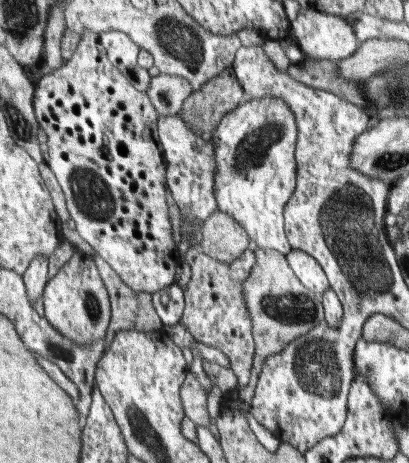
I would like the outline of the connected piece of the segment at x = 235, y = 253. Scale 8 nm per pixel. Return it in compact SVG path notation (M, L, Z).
M216 209L204 221L202 242L199 248L206 255L222 262L232 263L232 260L242 255L248 248L248 233L246 229L232 219L232 215Z

